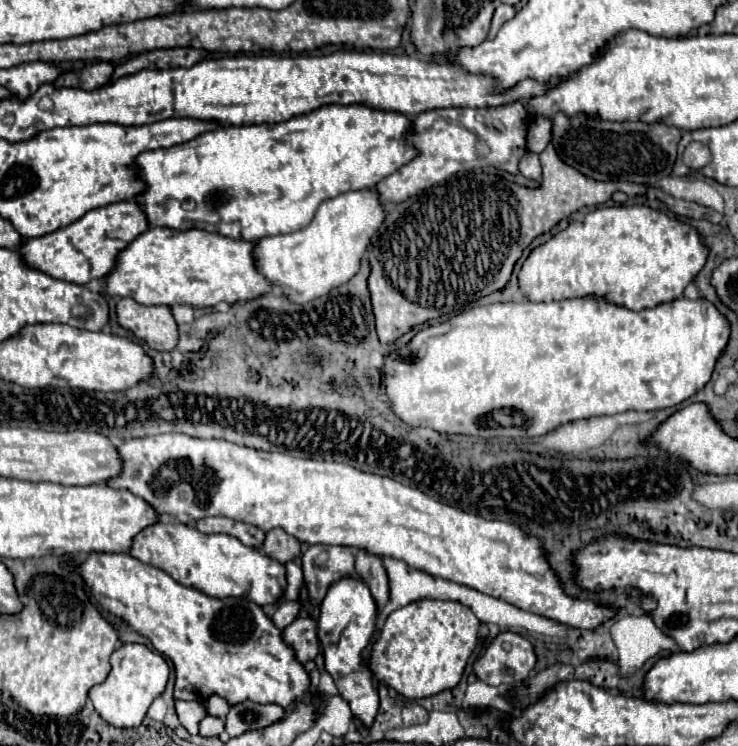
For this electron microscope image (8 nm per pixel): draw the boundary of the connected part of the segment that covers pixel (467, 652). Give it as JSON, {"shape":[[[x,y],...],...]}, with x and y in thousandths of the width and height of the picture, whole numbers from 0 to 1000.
{"shape":[[[572,803],[531,819],[504,865],[501,894],[507,910],[526,916],[550,937],[585,934],[596,926],[615,924],[648,865],[650,838],[640,816],[621,806]]]}

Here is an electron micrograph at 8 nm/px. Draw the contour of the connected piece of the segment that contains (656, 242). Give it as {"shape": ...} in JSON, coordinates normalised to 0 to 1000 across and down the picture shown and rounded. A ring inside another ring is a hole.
{"shape":[[[832,275],[808,280],[786,296],[775,296],[740,328],[724,334],[707,355],[705,390],[718,403],[759,403],[808,395],[856,417],[870,417],[924,398],[930,382],[940,377],[957,347],[959,331],[938,302],[911,294],[894,280],[883,280],[878,275]]]}

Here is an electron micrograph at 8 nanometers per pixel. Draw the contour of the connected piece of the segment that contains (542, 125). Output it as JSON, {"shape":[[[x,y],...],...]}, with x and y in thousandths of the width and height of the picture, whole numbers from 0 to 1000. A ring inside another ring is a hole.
{"shape":[[[726,154],[718,160],[718,170],[715,170],[715,200],[726,208],[732,208],[740,194],[745,192],[745,160]]]}

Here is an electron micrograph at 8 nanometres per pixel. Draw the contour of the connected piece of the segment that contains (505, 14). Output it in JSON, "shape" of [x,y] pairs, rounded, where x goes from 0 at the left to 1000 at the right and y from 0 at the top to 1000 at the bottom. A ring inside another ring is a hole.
{"shape":[[[678,7],[678,9],[672,12],[672,17],[669,17],[669,23],[667,23],[667,36],[664,36],[661,52],[669,52],[672,44],[675,44],[675,39],[678,39],[686,28],[691,28],[696,20],[699,20],[699,12],[696,12],[694,7]]]}

